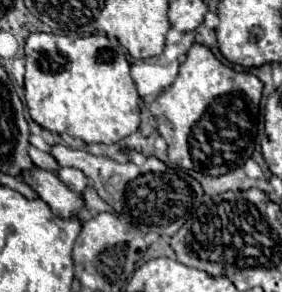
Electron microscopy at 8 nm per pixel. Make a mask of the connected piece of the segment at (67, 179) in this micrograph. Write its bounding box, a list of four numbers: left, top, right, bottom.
[57,168,89,192]

